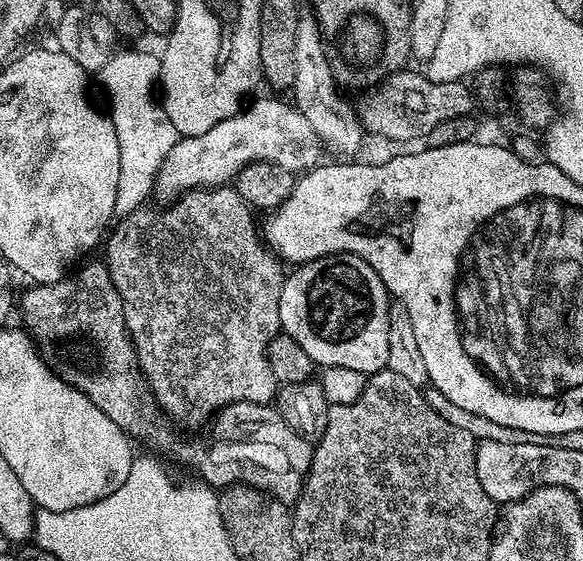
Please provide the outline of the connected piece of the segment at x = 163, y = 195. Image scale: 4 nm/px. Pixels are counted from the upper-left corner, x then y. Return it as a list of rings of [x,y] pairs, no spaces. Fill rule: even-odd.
[[[252,99],[236,116],[225,118],[225,122],[217,122],[213,130],[205,130],[200,136],[184,136],[169,150],[166,162],[161,166],[159,176],[155,179],[154,195],[160,196],[160,201],[178,200],[185,192],[195,188],[218,188],[227,186],[238,176],[239,171],[253,162],[273,162],[277,166],[285,166],[285,170],[302,174],[310,172],[320,163],[321,145],[313,126],[305,122],[302,114],[290,103],[283,100]]]

